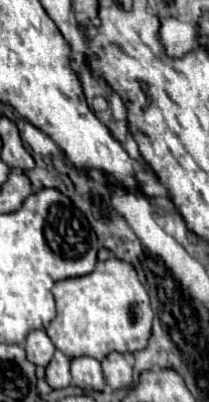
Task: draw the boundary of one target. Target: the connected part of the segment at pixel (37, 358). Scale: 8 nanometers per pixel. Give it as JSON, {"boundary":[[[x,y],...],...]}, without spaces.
{"boundary":[[[31,330],[25,340],[25,352],[27,360],[33,362],[35,366],[47,366],[47,362],[53,358],[55,346],[45,334],[45,330]]]}

